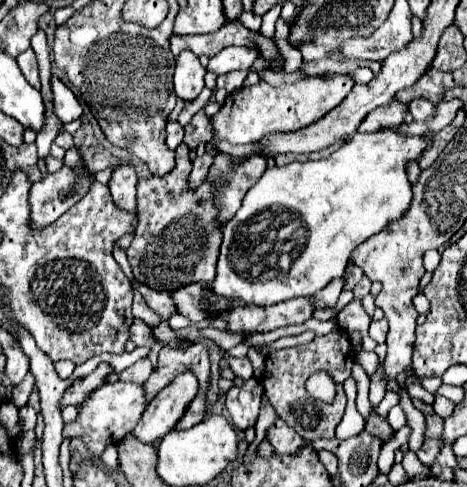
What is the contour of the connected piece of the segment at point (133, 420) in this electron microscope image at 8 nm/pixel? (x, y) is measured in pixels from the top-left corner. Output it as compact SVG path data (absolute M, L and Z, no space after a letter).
M127 382L103 384L97 390L93 390L91 394L87 394L87 398L81 402L77 420L65 424L63 438L83 440L87 450L95 458L99 458L107 446L119 444L119 440L123 440L123 436L127 436L135 428L143 410L145 410L145 398L143 398L143 388L141 386L127 384Z

